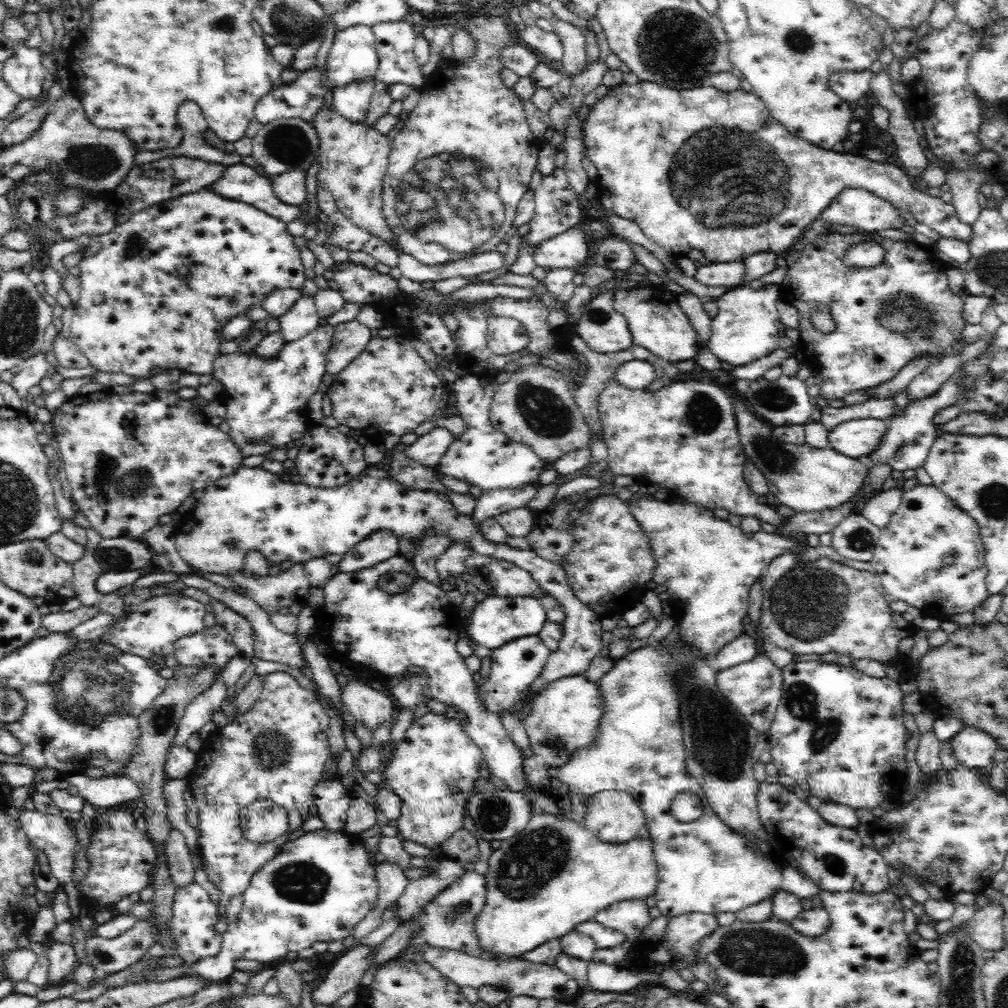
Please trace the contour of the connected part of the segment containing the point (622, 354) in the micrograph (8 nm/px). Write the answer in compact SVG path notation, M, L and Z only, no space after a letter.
M574 336L573 340L570 342L570 351L582 354L586 358L586 375L581 382L578 389L573 391L574 401L582 412L584 419L590 425L590 432L592 436L592 441L595 440L594 436L602 433L602 423L599 418L599 401L602 392L606 390L606 386L610 384L610 380L615 378L615 372L618 366L628 362L629 360L644 360L649 361L652 355L648 350L631 346L628 350L620 350L620 352L608 352L608 354L601 354L600 352L593 352L587 345L586 342L579 336Z

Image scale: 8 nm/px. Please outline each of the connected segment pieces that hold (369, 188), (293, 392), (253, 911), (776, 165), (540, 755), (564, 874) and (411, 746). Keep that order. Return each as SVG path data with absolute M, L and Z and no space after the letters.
M324 105L320 108L318 114L314 116L312 124L315 126L320 142L318 156L321 167L316 182L332 192L338 210L356 226L366 229L370 234L384 240L384 242L390 239L395 240L394 235L386 226L383 214L381 214L382 183L388 168L392 135L380 134L374 127L364 128L359 123L348 122L335 109L332 112L327 111Z
M329 325L318 326L312 333L298 340L284 342L276 356L260 357L254 352L242 354L236 351L232 354L220 353L220 356L216 356L212 361L212 378L222 384L222 392L224 392L223 406L226 406L224 421L230 426L227 435L232 439L243 458L268 456L272 450L286 448L290 442L297 442L309 430L307 405L310 396L318 390L322 382L325 358L332 348L333 334L334 328Z
M314 830L310 833L299 833L289 840L282 849L277 852L254 876L251 884L243 893L245 902L237 921L228 926L222 934L222 946L220 952L212 958L204 958L196 962L194 966L182 968L176 967L152 967L142 968L140 961L124 970L114 972L109 977L98 972L100 977L88 982L88 986L102 985L105 990L121 987L127 983L139 983L142 981L166 982L180 977L184 972L190 972L193 976L202 975L211 981L222 981L229 978L233 972L236 960L260 960L270 965L276 959L284 958L287 952L298 952L302 948L308 948L313 942L328 942L343 940L353 933L354 927L376 908L380 895L380 884L376 877L376 867L370 862L367 849L358 841L358 836L334 833L328 830Z
M622 81L610 87L607 94L596 104L589 106L588 114L581 120L581 127L583 156L588 158L598 169L599 176L595 182L601 190L599 194L601 203L605 207L609 206L611 211L620 216L620 218L636 222L648 240L651 240L672 256L685 256L690 250L699 250L702 253L702 257L709 260L710 263L718 263L744 260L752 253L757 252L778 253L789 251L807 230L806 228L818 218L830 202L842 190L848 190L848 188L855 188L856 190L861 188L862 190L870 191L880 200L891 204L897 212L912 214L912 218L917 223L928 226L928 228L937 232L940 237L966 241L971 233L971 226L962 224L956 218L954 207L951 204L944 203L942 199L928 195L926 190L917 188L915 180L908 176L900 167L892 163L866 159L866 157L857 152L836 153L822 150L804 139L794 136L788 129L784 128L784 125L780 124L780 121L776 120L776 117L772 117L772 113L770 113L768 107L758 95L754 94L754 92L746 93L742 88L736 90L736 92L720 92L711 84L706 83L705 86L680 90L648 81L639 81L634 84Z
M584 674L550 682L533 698L529 713L522 720L530 741L530 754L546 767L566 764L576 749L592 744L600 715L600 691L597 684L584 678Z
M536 814L532 816L529 824L523 832L517 836L507 838L501 841L499 849L493 851L489 859L489 871L484 875L487 881L487 900L486 906L482 908L478 920L476 920L476 933L480 937L480 945L490 951L492 955L502 955L502 958L517 958L519 954L531 951L533 948L540 946L545 940L552 937L560 937L567 932L573 930L576 924L580 924L585 920L594 919L594 916L604 910L611 904L621 902L622 900L646 900L656 897L659 877L658 865L656 865L656 857L654 857L654 843L650 836L637 836L625 843L605 843L596 835L592 835L582 824L576 823L570 817L563 814Z
M429 713L418 719L413 725L410 726L407 730L408 735L404 742L398 746L398 750L396 753L396 758L390 764L385 776L386 781L388 783L387 787L390 788L395 794L398 794L401 799L401 816L397 819L398 821L398 832L400 835L404 837L403 840L410 840L410 842L416 842L416 844L420 844L420 846L424 846L426 850L438 850L438 848L442 848L444 846L444 842L448 842L448 838L454 836L458 830L463 828L463 813L464 813L464 805L466 800L470 798L473 794L473 784L476 779L478 779L478 774L480 774L480 768L482 767L483 754L482 752L472 743L470 737L463 731L463 728L459 725L457 719L446 719L443 715L434 715L434 713Z

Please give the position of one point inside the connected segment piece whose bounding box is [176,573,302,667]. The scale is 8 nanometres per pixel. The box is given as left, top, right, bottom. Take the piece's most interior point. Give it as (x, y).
(269, 643)

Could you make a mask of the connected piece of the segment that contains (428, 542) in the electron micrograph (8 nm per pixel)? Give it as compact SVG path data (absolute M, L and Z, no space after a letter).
M441 534L426 536L419 543L414 548L414 556L410 560L412 566L420 577L435 585L442 585L442 582L439 582L435 562L452 543L449 542L449 538L445 538Z

